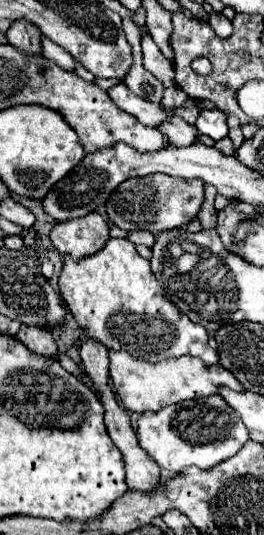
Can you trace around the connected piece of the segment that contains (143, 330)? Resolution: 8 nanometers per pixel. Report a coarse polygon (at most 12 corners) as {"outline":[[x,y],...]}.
{"outline":[[127,238],[63,258],[59,294],[109,350],[217,362]]}

